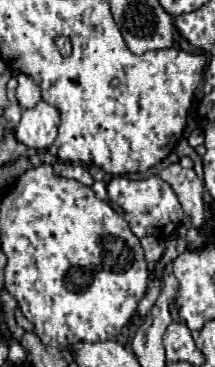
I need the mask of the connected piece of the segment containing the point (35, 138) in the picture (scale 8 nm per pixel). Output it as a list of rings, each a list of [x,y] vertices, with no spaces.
[[[40,100],[34,108],[22,112],[22,120],[16,126],[16,140],[34,152],[44,152],[54,144],[58,122],[58,110]]]

